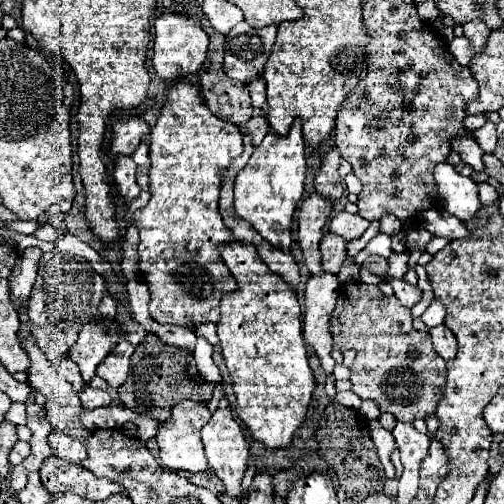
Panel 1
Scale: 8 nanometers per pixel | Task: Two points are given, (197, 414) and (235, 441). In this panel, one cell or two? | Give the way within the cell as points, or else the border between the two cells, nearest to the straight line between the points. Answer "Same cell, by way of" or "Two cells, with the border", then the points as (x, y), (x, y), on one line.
Two cells, with the border (210, 471), (209, 461), (207, 460), (201, 438), (201, 430), (211, 419), (212, 413)

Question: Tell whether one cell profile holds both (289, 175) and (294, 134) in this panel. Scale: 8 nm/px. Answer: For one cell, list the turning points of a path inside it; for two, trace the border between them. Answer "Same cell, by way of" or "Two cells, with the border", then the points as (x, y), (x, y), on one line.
Same cell, by way of (279, 155), (286, 150)

